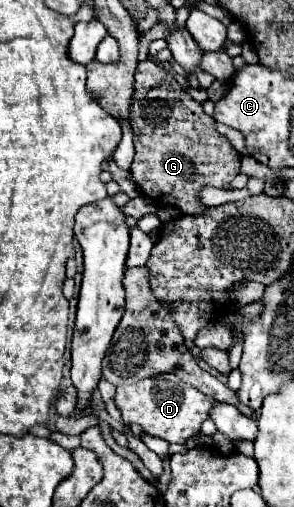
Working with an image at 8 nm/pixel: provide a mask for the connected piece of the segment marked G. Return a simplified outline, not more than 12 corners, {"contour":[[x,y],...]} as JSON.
{"contour":[[155,61],[137,65],[135,185],[183,215],[239,153]]}

